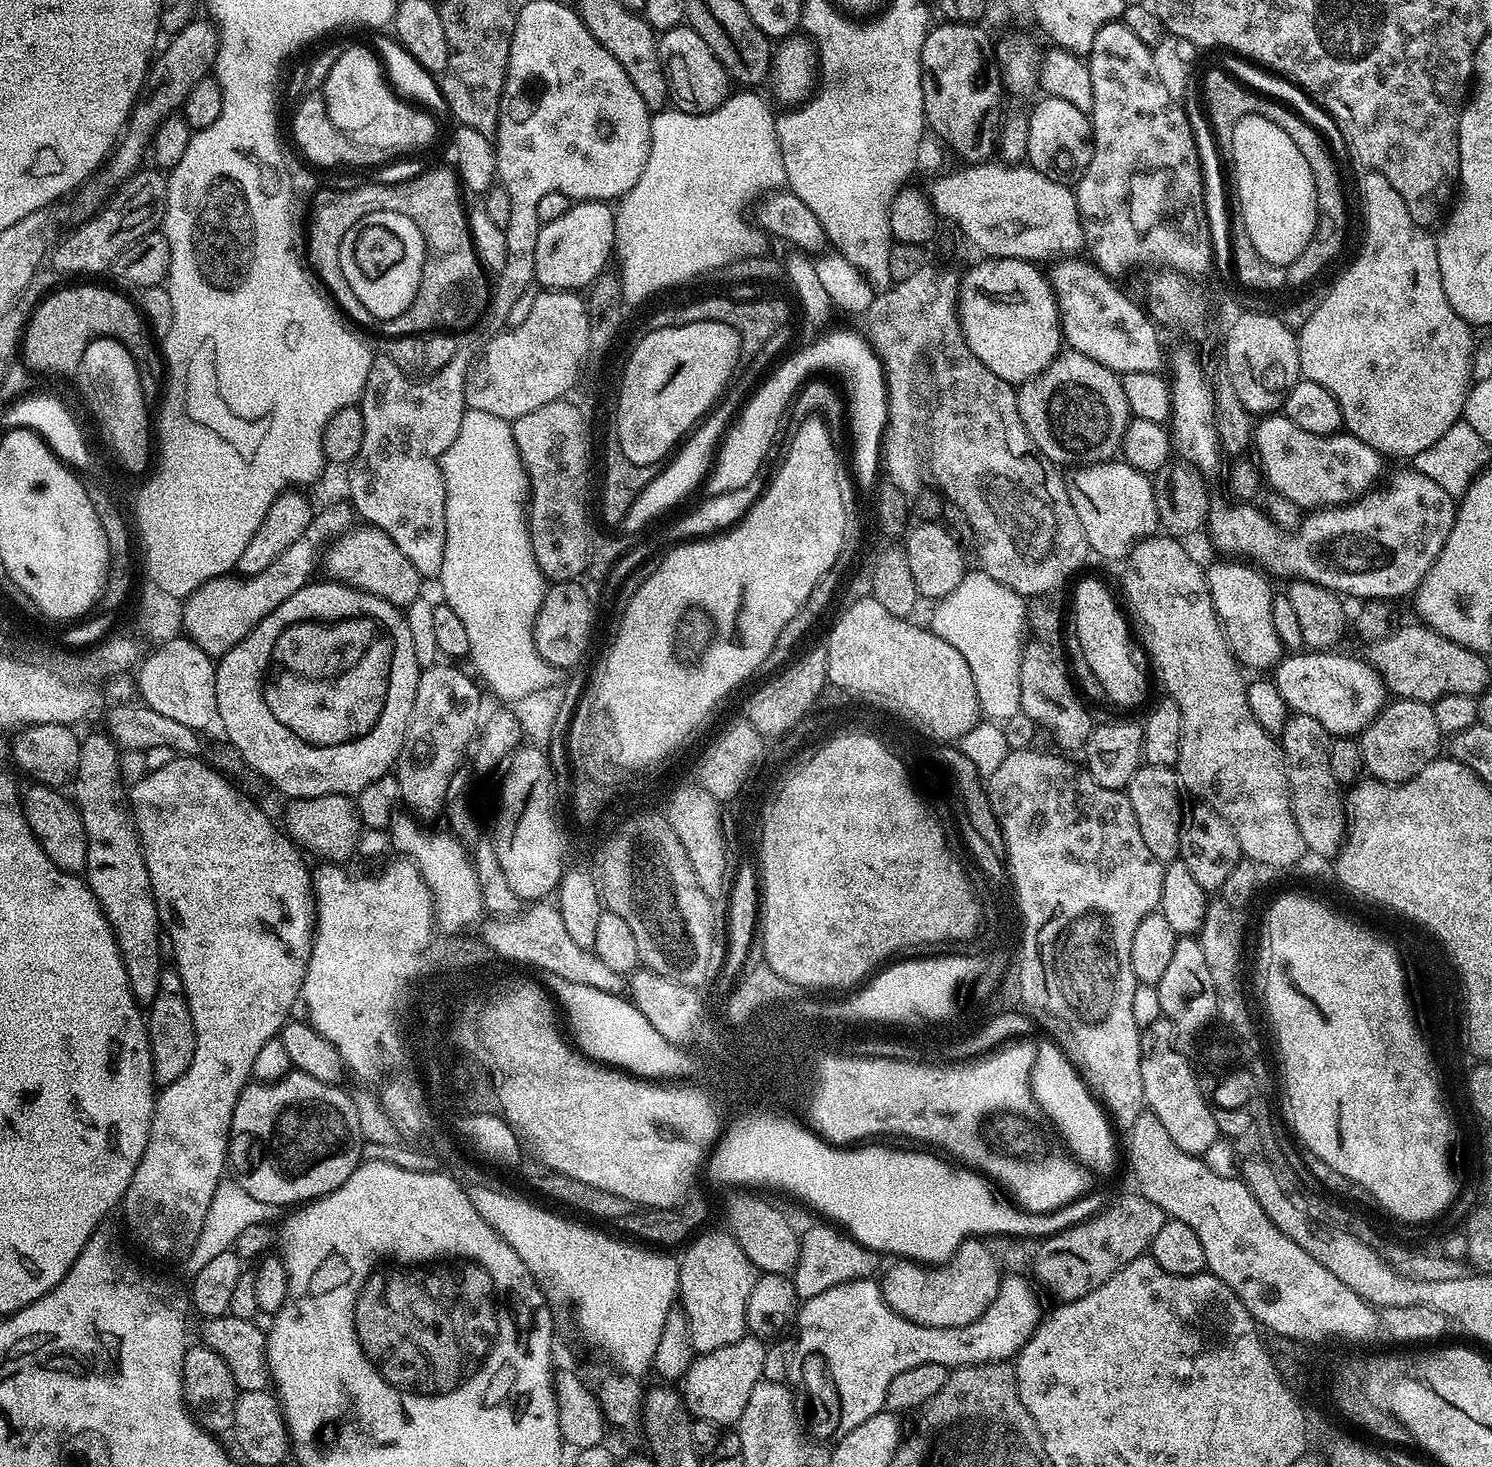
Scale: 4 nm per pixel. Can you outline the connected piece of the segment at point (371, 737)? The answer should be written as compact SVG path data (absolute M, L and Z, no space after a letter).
M309 582L304 585L302 590L298 590L294 594L290 594L290 598L286 598L286 602L282 602L282 606L278 606L278 610L274 610L263 620L258 622L258 626L254 626L254 630L246 638L242 638L242 642L238 642L238 646L234 646L222 657L219 657L216 664L216 714L218 717L219 727L224 727L224 732L228 735L228 740L234 747L240 751L241 756L262 776L265 776L274 787L280 792L285 792L285 797L299 798L302 796L351 796L355 797L356 793L366 790L366 786L370 786L370 782L374 782L378 778L389 775L395 769L397 760L400 759L400 751L404 748L404 736L408 733L408 719L412 713L414 706L414 694L418 690L418 682L420 681L420 668L418 661L414 658L413 639L410 636L410 628L407 625L405 613L399 608L395 608L390 602L386 602L382 598L378 598L374 594L366 594L357 588L350 588L346 584L338 584L335 582L327 582L328 584L316 584L317 582Z

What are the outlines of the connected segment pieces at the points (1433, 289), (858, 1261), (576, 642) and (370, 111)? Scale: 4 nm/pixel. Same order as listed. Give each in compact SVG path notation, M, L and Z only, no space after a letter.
M1382 174L1368 177L1365 181L1365 197L1369 203L1370 237L1367 251L1363 259L1349 263L1344 273L1332 284L1328 293L1320 296L1320 305L1310 318L1300 326L1298 333L1298 358L1300 359L1300 374L1303 379L1310 382L1318 382L1338 402L1340 413L1344 419L1343 427L1351 435L1359 438L1366 446L1370 446L1379 452L1381 457L1408 456L1415 458L1426 450L1426 446L1434 446L1450 426L1454 426L1463 417L1464 403L1468 397L1468 390L1473 383L1472 375L1472 340L1473 329L1450 306L1450 298L1446 298L1446 290L1442 290L1442 270L1438 270L1438 250L1436 249L1436 237L1423 224L1416 224L1414 218L1410 218L1410 210L1406 210L1406 202L1402 202L1402 194L1382 178Z
M823 1222L810 1227L801 1235L799 1260L792 1272L795 1292L803 1301L817 1297L823 1291L848 1281L869 1279L882 1260L881 1255L858 1243L835 1225Z
M561 580L553 583L545 591L544 601L536 615L536 629L532 631L536 639L536 649L558 670L572 668L588 652L592 640L592 627L596 624L596 612L592 600L583 588L583 583Z
M345 47L326 78L322 95L330 122L334 122L342 134L362 146L382 146L393 150L424 148L436 136L437 117L401 99L393 91L381 59L371 47Z

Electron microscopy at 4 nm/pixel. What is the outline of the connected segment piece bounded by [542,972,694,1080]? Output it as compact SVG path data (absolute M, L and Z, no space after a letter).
M553 972L545 973L542 982L559 1009L561 1006L565 1010L568 1026L575 1038L573 1041L589 1059L623 1070L639 1079L667 1080L694 1074L690 1054L662 1037L634 1002L624 996L567 981Z

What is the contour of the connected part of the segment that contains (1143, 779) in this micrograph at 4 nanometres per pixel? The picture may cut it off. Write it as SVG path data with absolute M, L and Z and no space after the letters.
M1144 764L1130 778L1126 789L1130 798L1130 806L1134 806L1134 818L1138 818L1138 830L1142 830L1142 838L1154 858L1161 862L1171 862L1180 855L1180 796L1182 785L1176 775L1175 767L1154 766Z

